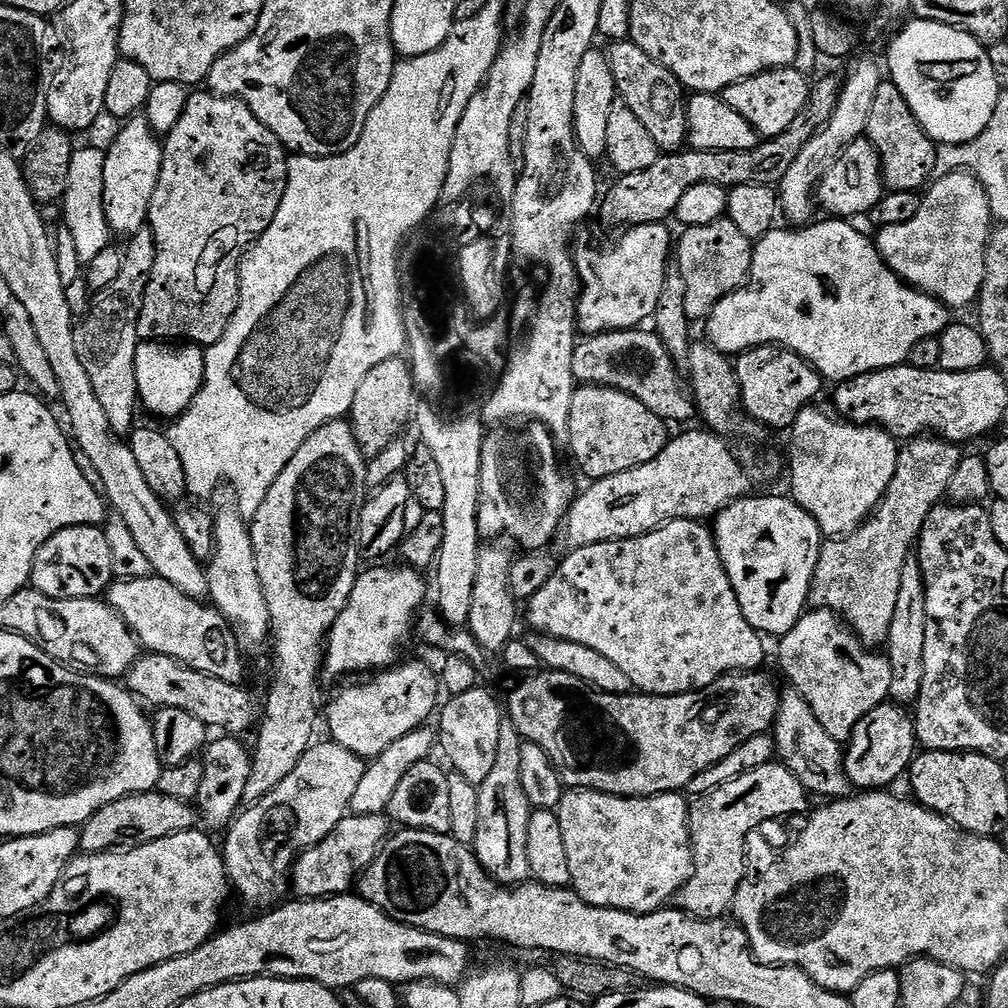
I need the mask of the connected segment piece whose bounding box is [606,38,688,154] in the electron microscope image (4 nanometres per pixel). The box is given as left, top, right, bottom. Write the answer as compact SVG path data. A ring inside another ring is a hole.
M632 39L615 41L609 48L612 49L607 49L606 55L614 74L619 99L630 106L634 114L638 114L638 122L650 130L650 138L654 138L661 153L681 151L688 135L688 109L685 97L676 93L677 85L666 79L663 66L654 62L650 54L646 54L646 50L639 48Z

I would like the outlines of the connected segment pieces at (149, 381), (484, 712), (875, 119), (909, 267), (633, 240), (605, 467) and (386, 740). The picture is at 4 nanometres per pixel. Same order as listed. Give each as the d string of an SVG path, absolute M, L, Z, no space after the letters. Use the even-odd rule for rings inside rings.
M141 342L136 346L136 377L138 378L139 403L148 412L156 416L180 416L194 402L198 390L204 385L203 347L191 342Z
M477 686L466 690L466 694L458 694L451 697L447 701L449 704L439 709L440 728L438 727L438 744L448 755L451 771L462 774L462 778L466 778L466 782L479 786L482 782L486 782L486 778L490 775L490 769L494 766L494 758L498 755L498 733L502 731L502 722L506 719L505 713L502 711L502 704L495 700L483 686Z
M881 79L878 90L874 93L866 138L880 155L884 171L884 187L887 191L920 192L936 176L938 145L936 141L930 139L926 130L922 130L906 98L902 98L902 90L898 90L898 86L892 83L891 79Z
M958 171L939 177L923 193L918 214L910 222L902 222L902 226L879 229L874 243L894 275L956 310L977 303L984 281L988 235L993 227L986 190L971 173Z
M638 224L627 229L628 232L612 249L580 248L574 252L576 273L580 275L580 311L578 328L588 336L599 332L620 332L624 328L640 328L643 320L651 321L658 310L658 298L662 298L662 282L670 267L670 257L674 252L674 232L663 224Z
M580 384L574 394L574 402L570 402L566 439L572 447L577 466L588 475L589 481L594 481L622 474L622 470L634 470L634 466L646 466L646 462L654 462L669 442L668 428L665 420L646 410L638 398L622 394L622 390Z
M406 660L399 666L381 670L361 679L364 680L361 684L345 683L348 685L328 704L328 732L335 743L356 756L371 758L382 754L382 750L386 750L386 746L391 746L393 742L398 742L398 738L406 738L406 734L410 734L425 723L424 716L430 715L432 711L433 715L437 711L436 699L442 696L442 685L434 668L432 672L431 666L423 664L420 660Z

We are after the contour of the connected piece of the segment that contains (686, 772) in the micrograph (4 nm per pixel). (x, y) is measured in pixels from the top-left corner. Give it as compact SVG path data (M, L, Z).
M547 670L537 671L535 674L528 674L524 680L508 696L506 700L506 716L512 721L512 725L518 730L521 741L537 744L552 759L553 766L560 771L560 780L568 790L591 790L594 792L608 792L612 796L661 796L667 792L683 793L684 788L691 789L696 783L698 774L710 770L722 758L734 754L738 746L750 742L750 738L763 736L771 729L776 722L776 711L780 705L780 692L776 684L767 676L767 671L757 670L754 672L733 672L722 678L718 678L708 688L701 692L687 692L677 696L645 696L643 694L629 694L619 696L609 692L598 692L592 689L589 684L578 678L570 678L570 674L561 672L549 672Z

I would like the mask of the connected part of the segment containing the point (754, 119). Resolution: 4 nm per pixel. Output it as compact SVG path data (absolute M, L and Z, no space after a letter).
M793 66L771 68L768 72L746 78L725 88L722 98L726 106L730 106L730 110L742 114L742 118L746 118L746 122L750 122L750 126L754 126L761 137L767 138L782 134L782 130L786 130L786 126L790 126L790 122L798 118L802 106L806 106L809 91L809 77Z

